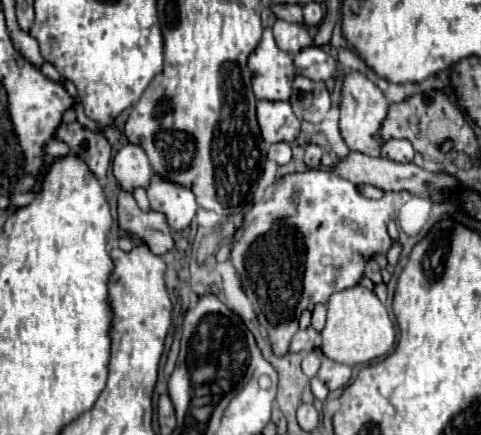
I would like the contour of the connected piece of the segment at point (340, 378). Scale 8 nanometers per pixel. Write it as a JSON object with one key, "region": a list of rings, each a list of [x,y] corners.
{"region":[[[323,357],[317,379],[321,379],[329,387],[329,391],[335,391],[335,389],[341,389],[349,383],[351,373],[353,373],[353,369],[349,365],[341,365],[341,363],[335,363],[335,361]]]}

